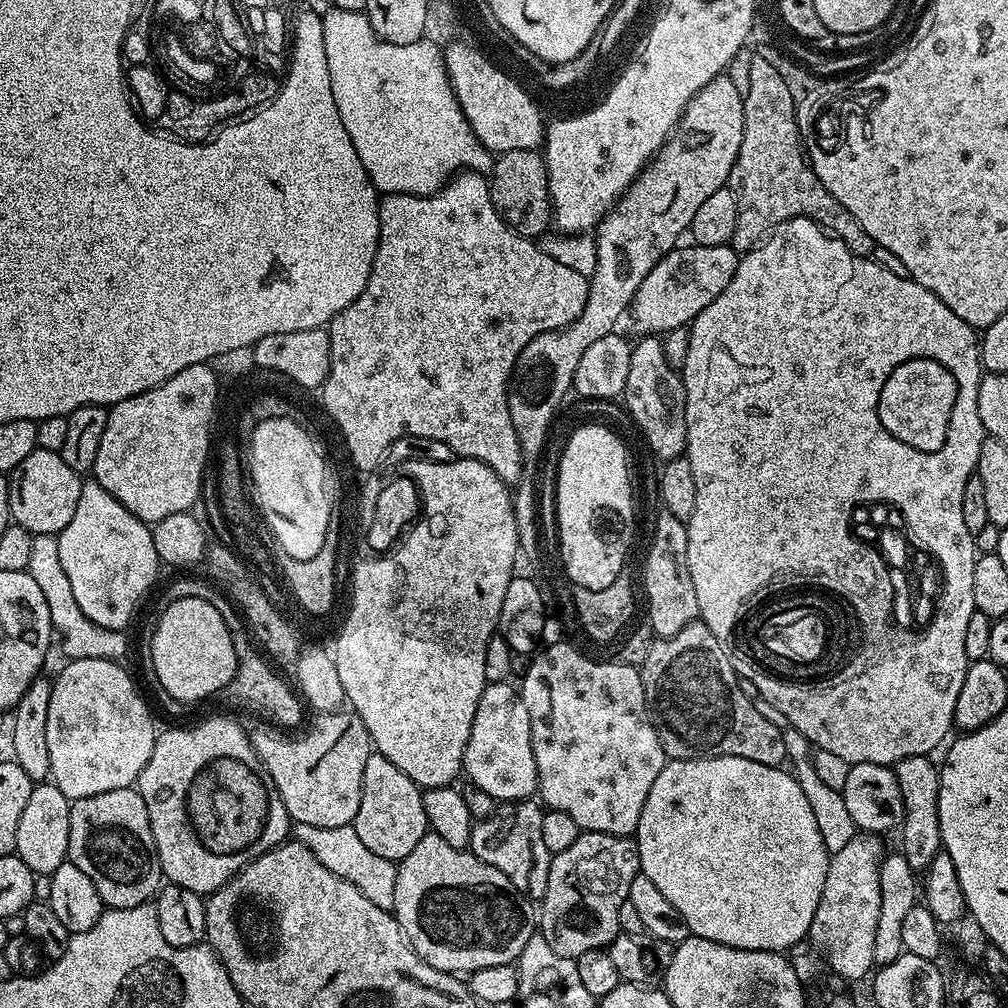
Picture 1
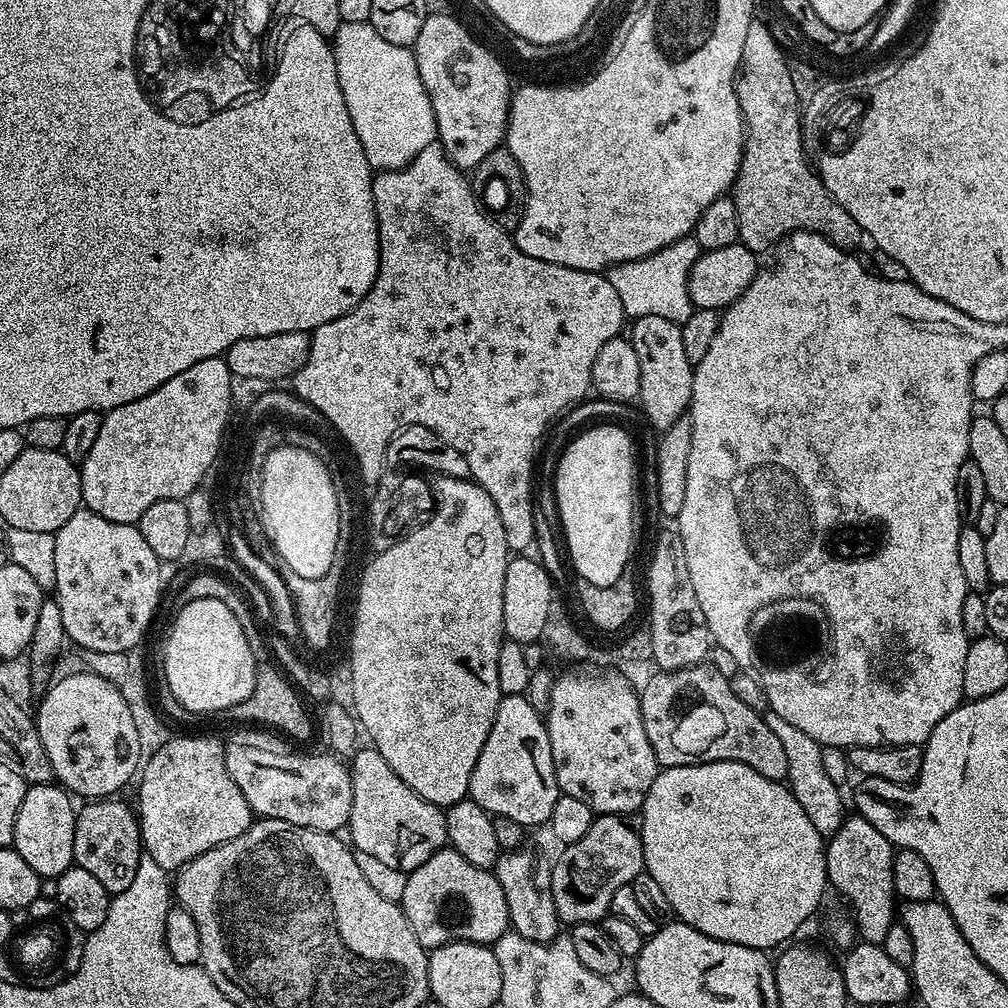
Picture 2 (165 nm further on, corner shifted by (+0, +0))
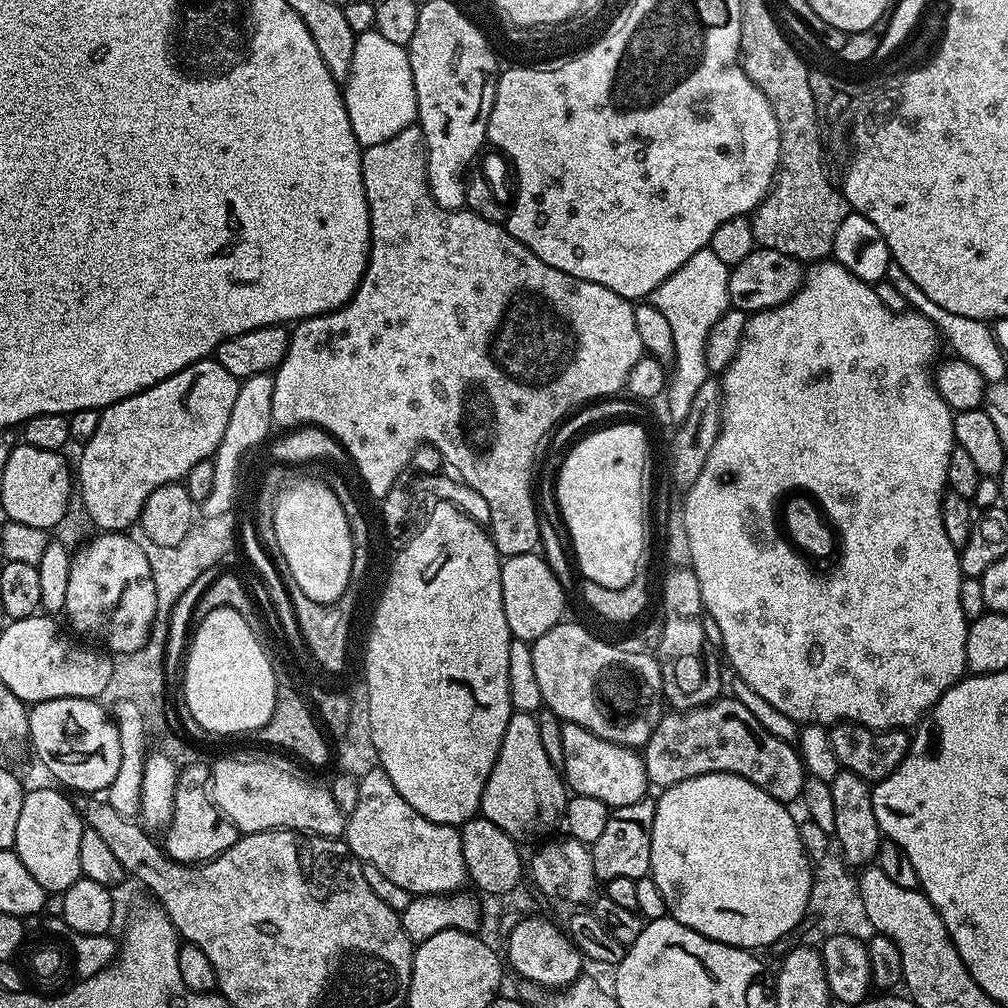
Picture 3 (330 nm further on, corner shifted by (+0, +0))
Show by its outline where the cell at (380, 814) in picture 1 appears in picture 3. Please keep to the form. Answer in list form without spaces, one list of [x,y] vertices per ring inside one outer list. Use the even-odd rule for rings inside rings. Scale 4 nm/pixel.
[[[383,768],[370,770],[358,780],[358,806],[347,813],[342,837],[352,855],[374,866],[414,898],[442,896],[461,891],[468,880],[462,858],[459,827],[422,818],[390,782]]]

